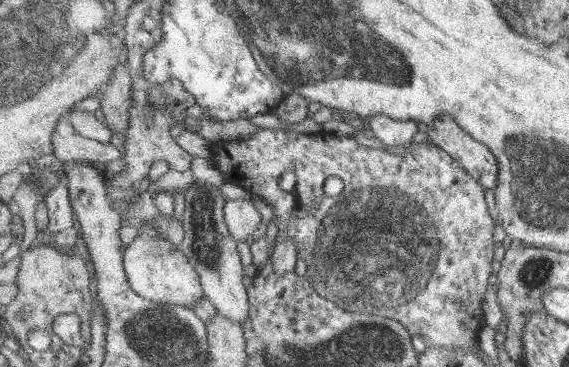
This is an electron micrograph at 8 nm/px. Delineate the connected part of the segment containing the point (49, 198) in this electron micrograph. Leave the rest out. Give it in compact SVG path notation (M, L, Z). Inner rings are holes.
M60 182L58 186L44 198L49 212L49 228L47 236L50 233L62 232L74 226L74 207L70 200L68 188Z

